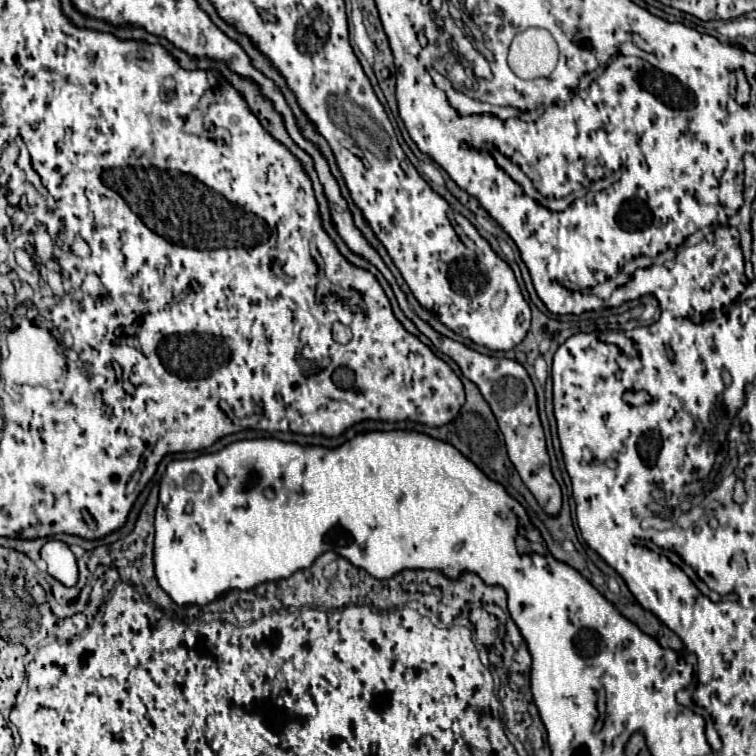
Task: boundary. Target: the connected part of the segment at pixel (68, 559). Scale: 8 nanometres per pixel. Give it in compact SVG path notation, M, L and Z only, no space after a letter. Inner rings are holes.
M49 539L41 551L41 559L47 563L47 573L61 581L63 585L75 585L77 583L77 561L71 549L57 539Z

